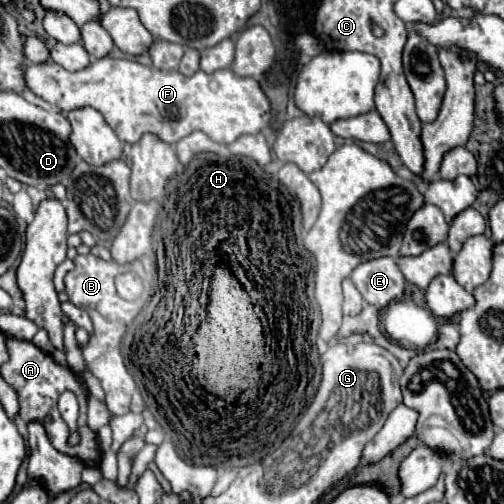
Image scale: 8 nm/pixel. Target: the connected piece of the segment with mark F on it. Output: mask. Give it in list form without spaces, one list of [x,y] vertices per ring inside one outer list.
[[[103,57],[89,67],[81,71],[65,71],[61,65],[53,61],[45,63],[29,63],[23,69],[23,79],[27,87],[41,97],[43,101],[59,107],[61,111],[71,111],[77,107],[91,105],[95,107],[107,121],[107,125],[117,133],[121,141],[135,143],[143,133],[157,133],[163,141],[167,143],[177,143],[181,137],[193,133],[193,131],[203,131],[207,133],[213,141],[217,143],[231,143],[241,135],[251,135],[267,129],[271,111],[269,111],[269,101],[263,95],[259,83],[251,77],[237,77],[231,69],[221,69],[211,75],[197,71],[193,77],[185,77],[179,71],[159,71],[145,67],[137,61],[131,59],[113,59],[113,57]]]

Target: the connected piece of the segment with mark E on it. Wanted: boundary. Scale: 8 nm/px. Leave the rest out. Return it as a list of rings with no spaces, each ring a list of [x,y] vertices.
[[[393,257],[371,259],[357,265],[351,273],[351,281],[361,297],[375,307],[385,307],[403,297],[405,277]]]

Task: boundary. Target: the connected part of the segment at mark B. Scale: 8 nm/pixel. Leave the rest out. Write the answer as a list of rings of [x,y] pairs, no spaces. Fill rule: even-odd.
[[[91,253],[77,255],[73,259],[73,263],[75,263],[75,269],[65,275],[65,291],[69,295],[69,301],[75,307],[87,311],[87,315],[93,321],[93,333],[89,335],[87,345],[81,347],[81,353],[85,359],[85,369],[91,371],[99,379],[99,383],[105,391],[107,409],[113,415],[125,415],[125,413],[129,413],[129,403],[131,403],[131,395],[135,391],[135,381],[129,375],[129,371],[125,369],[119,345],[127,331],[129,321],[133,321],[137,317],[141,307],[145,305],[145,299],[139,297],[139,301],[125,301],[123,297],[119,297],[117,287],[115,287],[115,277],[125,271],[135,271],[137,275],[143,275],[145,273],[143,265],[141,265],[141,261],[119,265],[115,261],[105,261]]]

